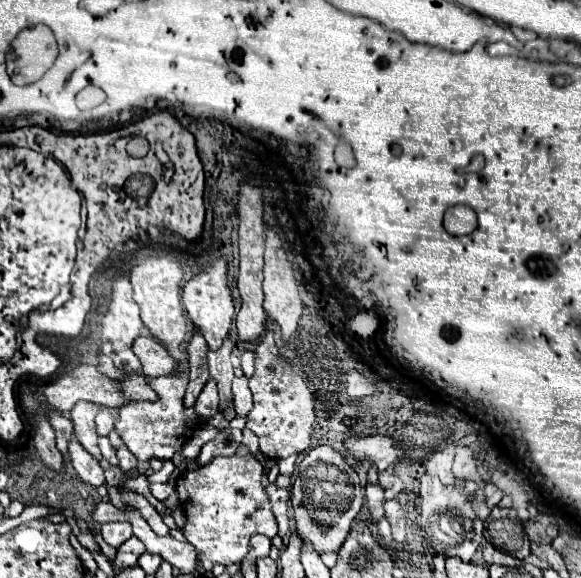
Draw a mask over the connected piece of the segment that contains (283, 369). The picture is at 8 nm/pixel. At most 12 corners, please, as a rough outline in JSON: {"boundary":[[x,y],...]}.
{"boundary":[[272,332],[256,346],[246,426],[272,460],[304,452],[312,394]]}

